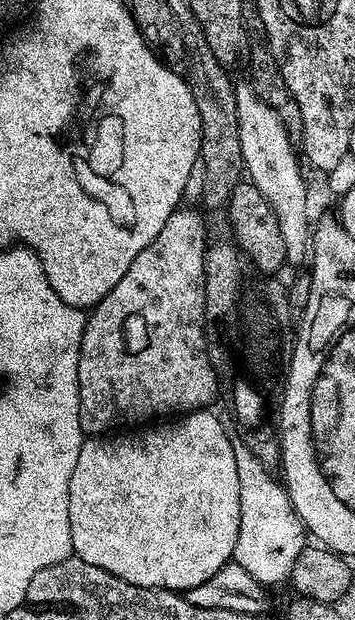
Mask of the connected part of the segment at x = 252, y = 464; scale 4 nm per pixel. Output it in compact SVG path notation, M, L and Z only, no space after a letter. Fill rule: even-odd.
M246 449L236 450L237 481L241 481L241 529L237 533L234 562L253 573L257 581L264 585L279 583L290 576L295 559L305 546L305 528L295 514L291 499L280 482L270 479L268 468Z

